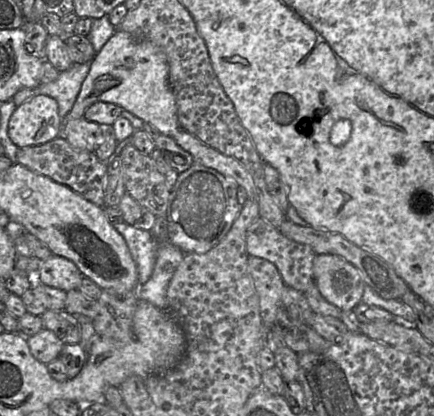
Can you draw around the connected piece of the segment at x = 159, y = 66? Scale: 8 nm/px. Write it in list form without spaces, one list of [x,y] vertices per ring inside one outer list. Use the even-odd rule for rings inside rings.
[[[116,29],[93,58],[88,75],[82,83],[71,111],[62,119],[62,128],[68,120],[82,118],[89,106],[100,101],[120,106],[151,124],[161,134],[173,137],[181,128],[175,97],[169,83],[165,53],[156,45],[136,39],[120,29]]]

